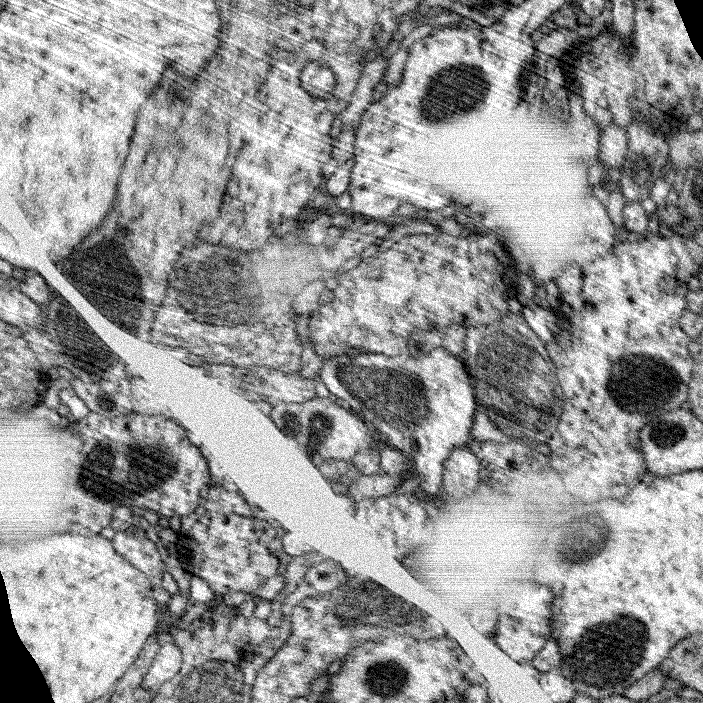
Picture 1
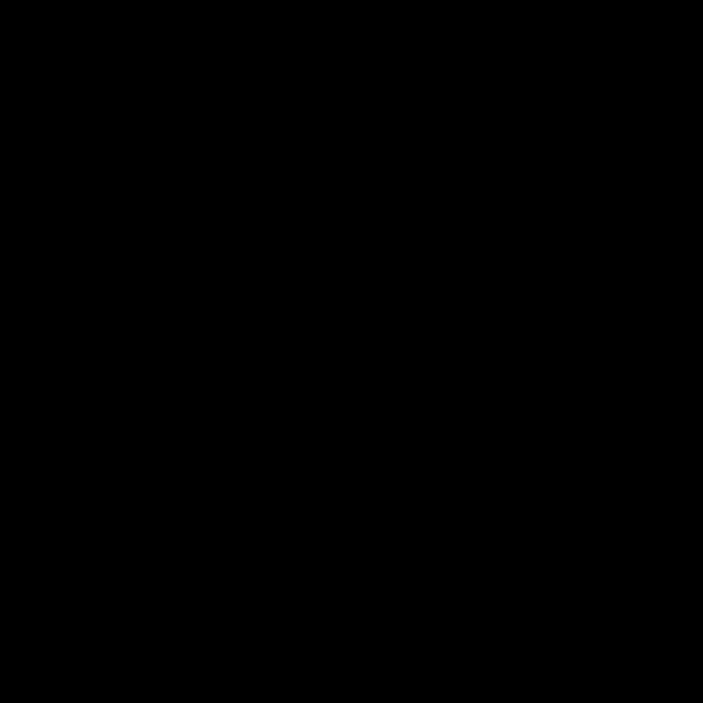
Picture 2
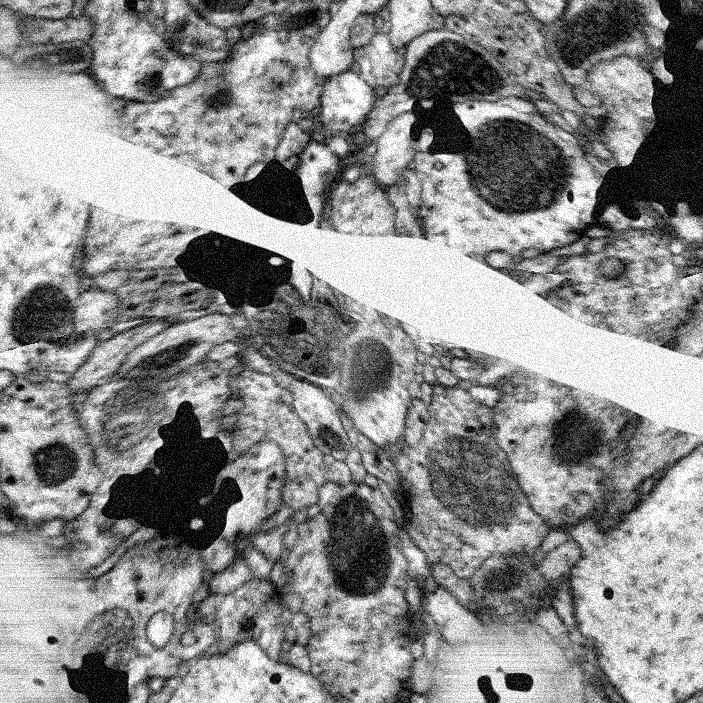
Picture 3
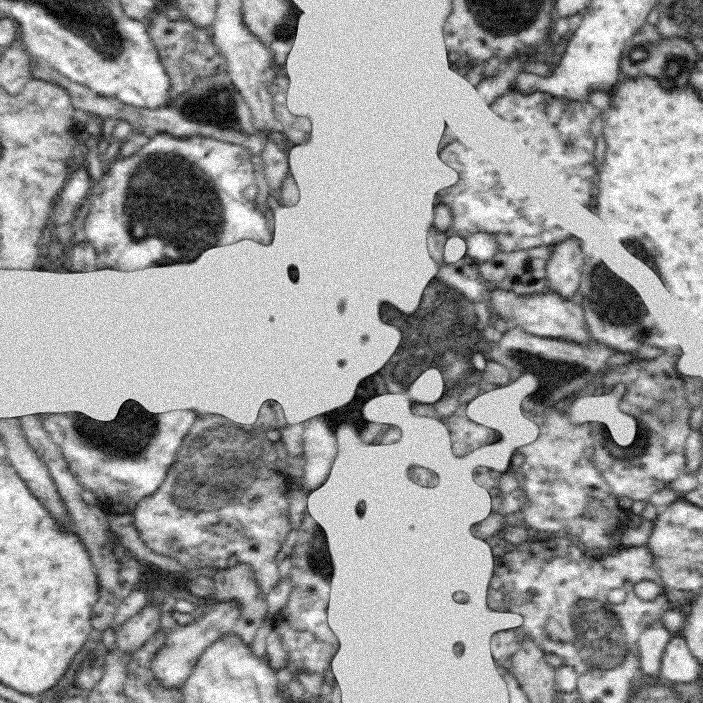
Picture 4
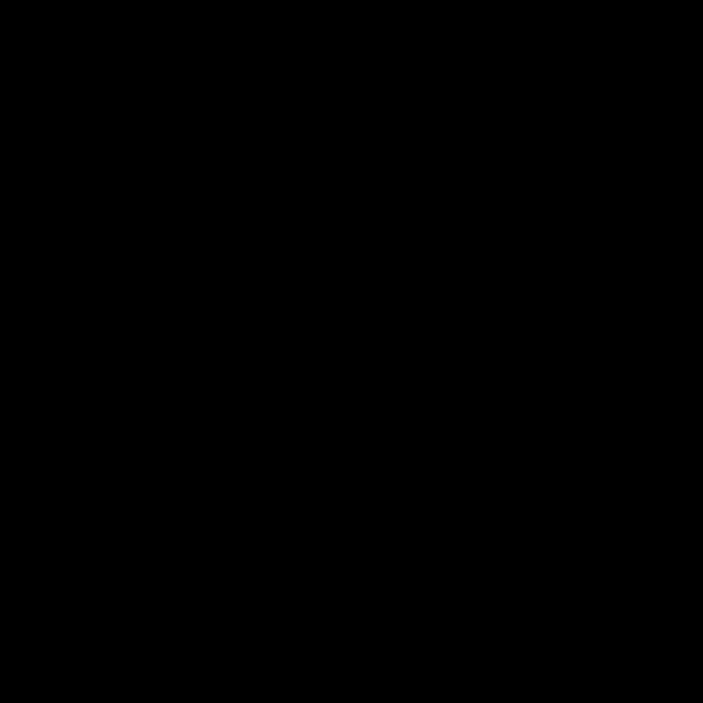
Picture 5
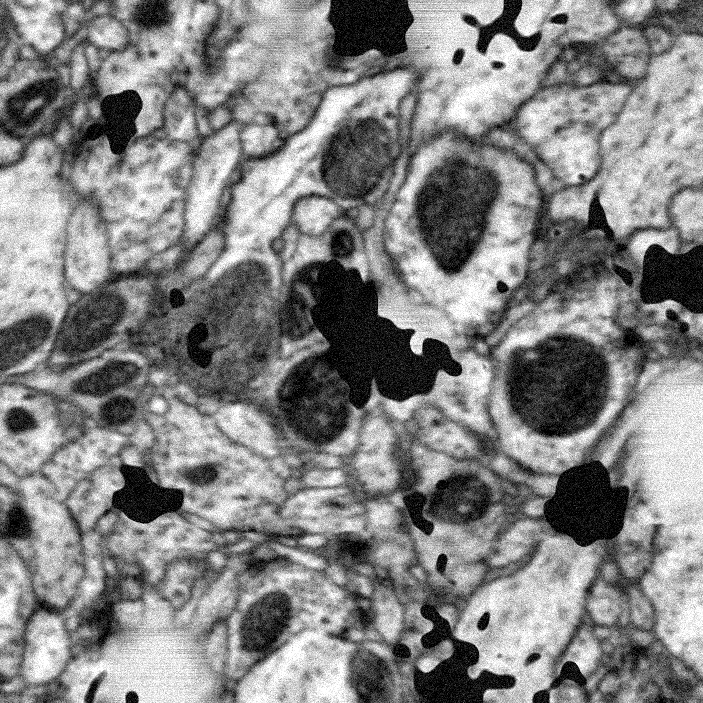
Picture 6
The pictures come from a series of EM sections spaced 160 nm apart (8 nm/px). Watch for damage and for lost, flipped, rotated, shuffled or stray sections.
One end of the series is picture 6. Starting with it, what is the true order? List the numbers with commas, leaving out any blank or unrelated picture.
6, 4, 3, 1

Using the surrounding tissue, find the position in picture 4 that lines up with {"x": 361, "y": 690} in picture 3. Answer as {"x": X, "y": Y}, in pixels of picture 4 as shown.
{"x": 316, "y": 681}

